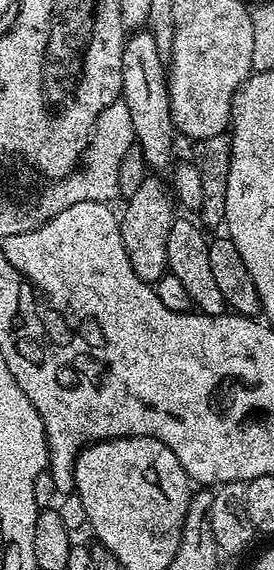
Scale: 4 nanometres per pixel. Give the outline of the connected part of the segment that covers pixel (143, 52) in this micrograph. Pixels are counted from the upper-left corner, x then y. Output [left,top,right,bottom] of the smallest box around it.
[122,28,178,172]

